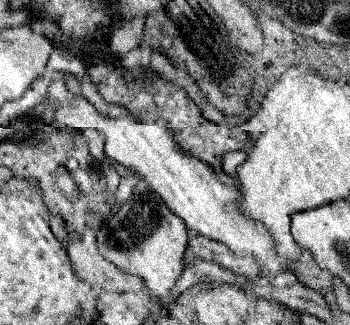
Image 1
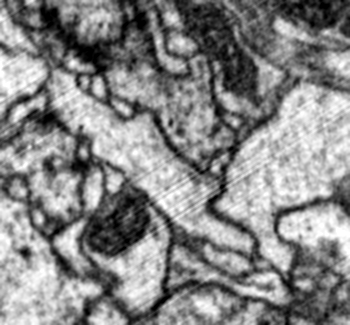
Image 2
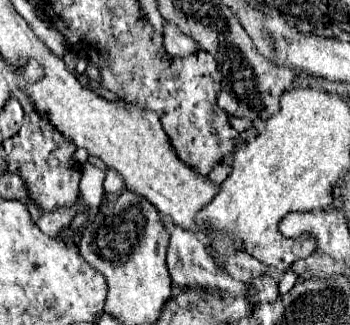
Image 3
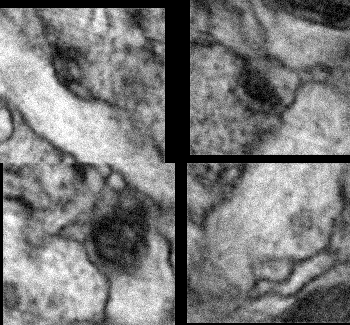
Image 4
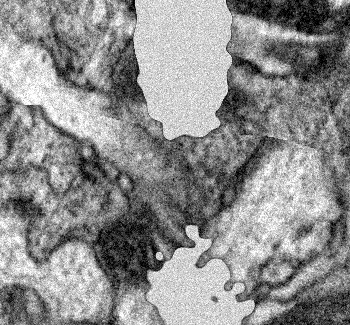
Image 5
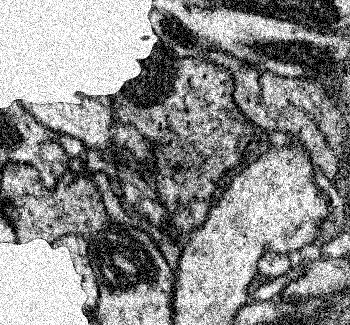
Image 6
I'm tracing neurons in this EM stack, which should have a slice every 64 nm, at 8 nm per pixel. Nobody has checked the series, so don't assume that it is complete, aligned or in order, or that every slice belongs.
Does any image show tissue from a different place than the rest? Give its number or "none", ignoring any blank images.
none

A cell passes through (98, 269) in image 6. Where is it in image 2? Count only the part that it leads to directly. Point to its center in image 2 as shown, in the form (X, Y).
(130, 240)

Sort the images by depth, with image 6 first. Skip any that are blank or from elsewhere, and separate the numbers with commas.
6, 5, 4, 3, 2, 1

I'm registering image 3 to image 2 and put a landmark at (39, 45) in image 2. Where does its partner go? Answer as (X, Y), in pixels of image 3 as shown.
(39, 45)

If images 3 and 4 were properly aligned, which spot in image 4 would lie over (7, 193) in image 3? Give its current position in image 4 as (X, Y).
(10, 192)

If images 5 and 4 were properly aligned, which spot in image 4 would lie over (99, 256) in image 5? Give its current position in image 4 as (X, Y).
(91, 253)

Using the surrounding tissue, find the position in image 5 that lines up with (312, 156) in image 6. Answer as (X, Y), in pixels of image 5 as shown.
(323, 158)

